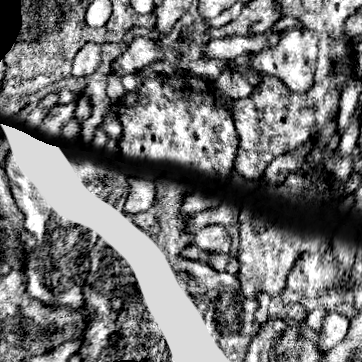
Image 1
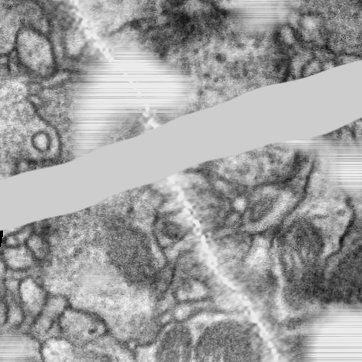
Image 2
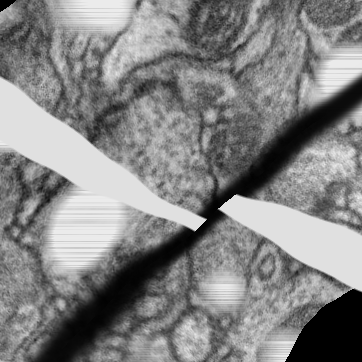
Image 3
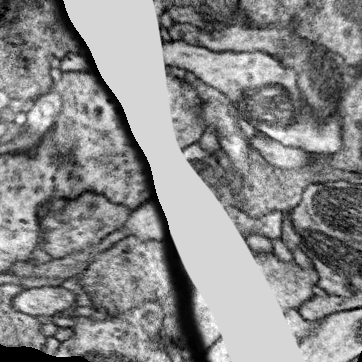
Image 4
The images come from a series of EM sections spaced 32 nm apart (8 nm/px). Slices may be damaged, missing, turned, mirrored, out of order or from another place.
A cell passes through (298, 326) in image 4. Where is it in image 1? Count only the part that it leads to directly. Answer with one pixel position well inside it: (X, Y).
(305, 277)

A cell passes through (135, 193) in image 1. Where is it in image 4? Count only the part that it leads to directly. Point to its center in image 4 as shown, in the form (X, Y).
(276, 153)

